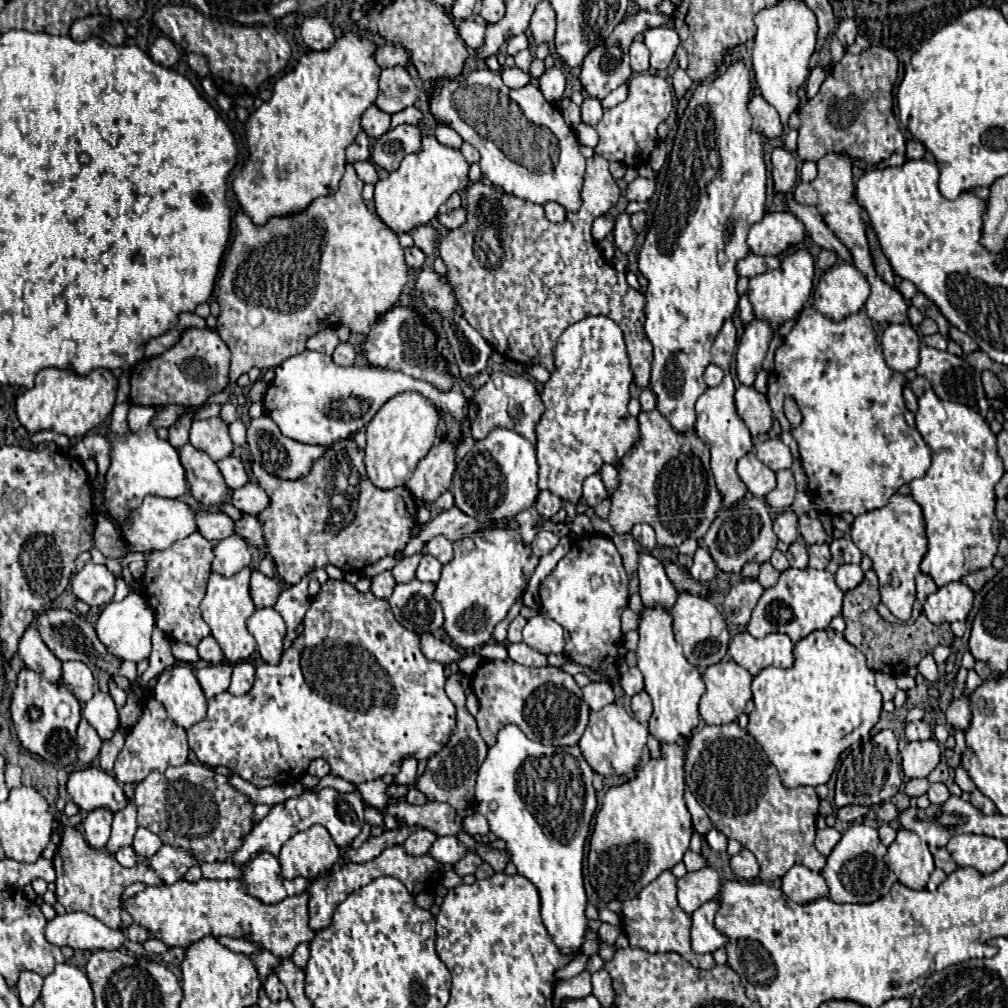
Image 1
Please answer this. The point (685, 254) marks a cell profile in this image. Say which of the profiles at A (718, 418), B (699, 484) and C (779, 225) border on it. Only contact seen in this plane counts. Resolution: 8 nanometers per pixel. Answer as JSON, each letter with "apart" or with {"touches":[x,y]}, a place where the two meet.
{"A":{"touches":[694,407]},"B":{"touches":[670,424]},"C":{"touches":[748,232]}}

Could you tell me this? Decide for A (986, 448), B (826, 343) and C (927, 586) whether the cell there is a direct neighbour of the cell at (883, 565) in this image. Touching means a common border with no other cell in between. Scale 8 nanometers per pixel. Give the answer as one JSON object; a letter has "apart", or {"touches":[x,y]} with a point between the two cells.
{"A":{"touches":[924,529]},"B":{"touches":[877,508]},"C":{"touches":[915,577]}}

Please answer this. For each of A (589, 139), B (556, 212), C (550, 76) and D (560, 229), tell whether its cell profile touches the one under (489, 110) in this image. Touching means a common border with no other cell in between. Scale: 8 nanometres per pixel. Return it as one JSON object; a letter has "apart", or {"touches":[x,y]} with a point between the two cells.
{"A":{"touches":[575,136]},"B":{"touches":[558,203]},"C":{"touches":[545,97]},"D":{"touches":[516,196]}}

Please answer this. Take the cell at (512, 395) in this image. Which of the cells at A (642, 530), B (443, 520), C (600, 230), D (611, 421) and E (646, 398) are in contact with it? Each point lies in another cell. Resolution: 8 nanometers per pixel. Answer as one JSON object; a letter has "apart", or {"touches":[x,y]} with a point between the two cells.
{"A":"apart","B":"apart","C":"apart","D":{"touches":[540,418]},"E":"apart"}

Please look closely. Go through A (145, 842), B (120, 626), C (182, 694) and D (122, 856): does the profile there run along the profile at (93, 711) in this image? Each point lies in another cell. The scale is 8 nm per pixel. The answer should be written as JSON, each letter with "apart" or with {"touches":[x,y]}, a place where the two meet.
{"A":"apart","B":"apart","C":"apart","D":"apart"}

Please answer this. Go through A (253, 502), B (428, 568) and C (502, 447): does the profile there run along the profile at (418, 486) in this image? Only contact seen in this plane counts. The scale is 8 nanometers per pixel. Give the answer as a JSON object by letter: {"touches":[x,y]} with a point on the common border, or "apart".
{"A":"apart","B":"apart","C":{"touches":[452,476]}}

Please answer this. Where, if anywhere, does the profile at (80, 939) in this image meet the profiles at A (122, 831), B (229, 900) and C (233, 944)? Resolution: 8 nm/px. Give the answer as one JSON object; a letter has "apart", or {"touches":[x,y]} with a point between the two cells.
{"A":"apart","B":{"touches":[128,913]},"C":"apart"}

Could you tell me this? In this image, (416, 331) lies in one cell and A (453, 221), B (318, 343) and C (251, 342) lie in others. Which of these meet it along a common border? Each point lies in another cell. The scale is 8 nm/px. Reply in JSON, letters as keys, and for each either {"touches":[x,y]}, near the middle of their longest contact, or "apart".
{"A":"apart","B":"apart","C":{"touches":[377,315]}}

